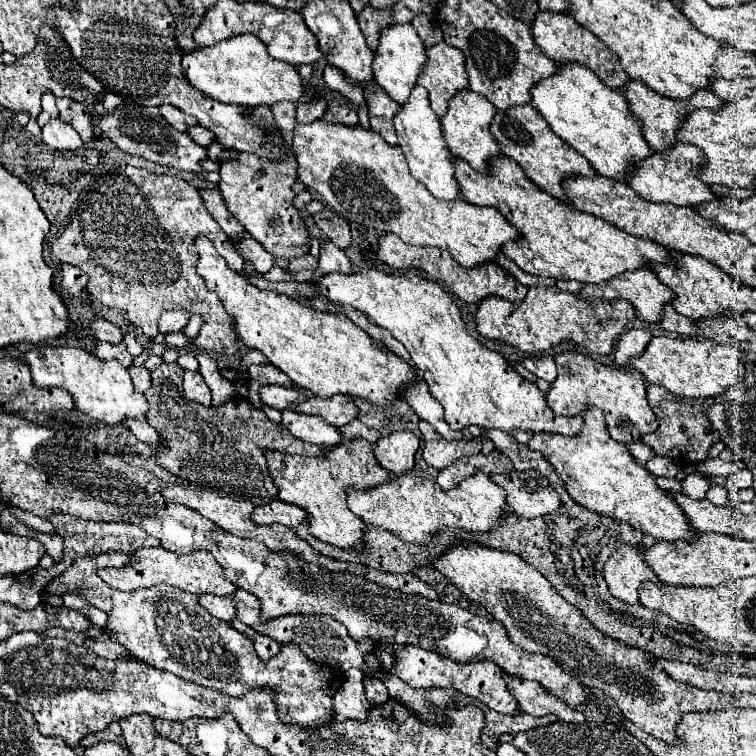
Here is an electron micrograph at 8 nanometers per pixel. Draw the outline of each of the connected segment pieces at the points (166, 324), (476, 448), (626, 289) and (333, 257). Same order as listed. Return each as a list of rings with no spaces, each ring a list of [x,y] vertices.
[[[166,311],[158,321],[160,333],[172,333],[172,331],[184,329],[188,319],[190,319],[190,315],[186,311]]]
[[[420,421],[418,423],[422,437],[424,437],[424,451],[422,457],[428,465],[436,467],[436,469],[444,469],[450,463],[454,463],[456,459],[464,457],[464,455],[474,455],[480,453],[480,441],[472,439],[472,441],[446,441],[430,423]]]
[[[648,267],[622,273],[604,283],[584,283],[580,299],[628,299],[640,319],[648,323],[658,323],[662,315],[662,305],[670,303],[674,293],[658,281],[654,271]]]
[[[326,239],[320,247],[320,257],[318,257],[318,269],[314,271],[314,281],[318,281],[322,275],[328,275],[332,271],[340,273],[350,273],[352,265],[342,249],[338,249],[330,239]]]

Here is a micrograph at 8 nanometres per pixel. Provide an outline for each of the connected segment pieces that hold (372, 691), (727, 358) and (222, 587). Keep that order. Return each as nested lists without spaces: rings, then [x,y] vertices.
[[[366,677],[364,679],[364,685],[366,685],[366,695],[370,699],[370,703],[382,703],[382,701],[388,701],[388,689],[384,687],[384,683],[376,677]]]
[[[654,337],[644,355],[632,357],[630,365],[638,369],[648,383],[666,387],[670,393],[680,397],[716,397],[724,389],[740,383],[746,375],[748,353],[740,351],[734,345],[710,343],[710,339],[696,337]]]
[[[144,547],[132,555],[132,563],[128,567],[108,567],[98,571],[102,581],[116,591],[134,591],[138,587],[152,587],[158,583],[166,583],[178,587],[186,593],[212,593],[212,595],[232,595],[236,585],[232,585],[220,563],[208,555],[208,551],[192,551],[188,555],[176,555],[166,551],[164,547]]]

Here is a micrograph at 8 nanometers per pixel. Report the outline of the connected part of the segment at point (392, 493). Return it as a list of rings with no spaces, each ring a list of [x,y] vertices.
[[[476,473],[464,479],[450,491],[442,491],[430,479],[412,475],[392,477],[390,483],[382,483],[372,491],[356,491],[354,487],[348,487],[348,507],[354,515],[358,515],[364,523],[384,527],[400,535],[408,543],[430,541],[440,527],[464,531],[488,531],[500,519],[500,515],[504,515],[502,509],[502,505],[506,503],[504,497],[506,495],[502,487],[496,485],[492,477],[484,473]]]

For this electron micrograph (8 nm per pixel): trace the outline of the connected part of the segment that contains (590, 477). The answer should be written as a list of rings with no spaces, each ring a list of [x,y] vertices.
[[[586,407],[582,419],[584,427],[580,429],[580,435],[564,439],[564,435],[532,433],[528,447],[532,451],[544,453],[554,471],[564,481],[570,497],[582,507],[616,517],[632,525],[636,531],[652,535],[658,541],[688,539],[688,535],[692,535],[692,529],[678,503],[674,503],[670,493],[662,491],[654,483],[652,475],[634,461],[624,443],[610,439],[602,411],[596,407]]]

